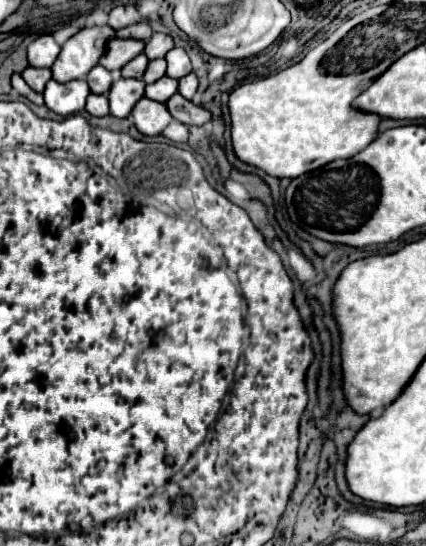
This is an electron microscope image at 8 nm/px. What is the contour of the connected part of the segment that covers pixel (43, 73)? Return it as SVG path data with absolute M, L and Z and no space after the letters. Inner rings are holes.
M28 66L28 68L22 72L22 78L26 80L26 84L28 84L32 90L44 92L46 82L52 78L52 70L50 70L50 68L32 68L32 66Z

